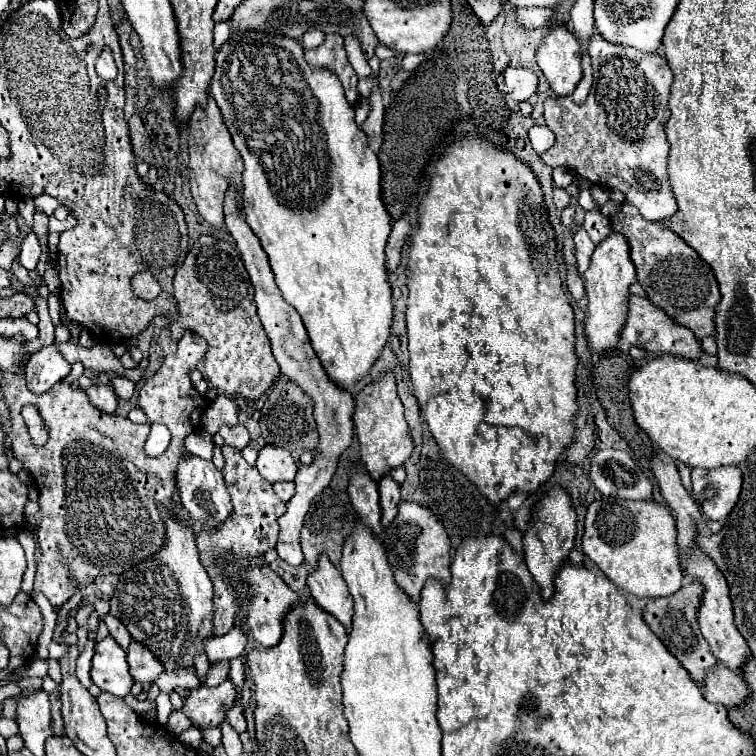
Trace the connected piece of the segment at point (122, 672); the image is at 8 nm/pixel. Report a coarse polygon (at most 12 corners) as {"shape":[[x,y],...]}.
{"shape":[[110,635],[96,643],[90,675],[126,697],[134,683],[126,653]]}

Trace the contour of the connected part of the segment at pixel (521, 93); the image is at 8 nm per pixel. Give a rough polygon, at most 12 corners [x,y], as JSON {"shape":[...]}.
{"shape":[[508,67],[504,87],[514,101],[536,93],[538,77],[530,69]]}

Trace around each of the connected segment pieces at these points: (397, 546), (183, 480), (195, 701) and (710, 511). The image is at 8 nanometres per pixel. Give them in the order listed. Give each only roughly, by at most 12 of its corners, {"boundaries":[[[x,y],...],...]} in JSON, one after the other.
{"boundaries":[[[400,501],[380,539],[394,581],[418,601],[450,583],[450,539],[418,503]],[[212,461],[178,465],[182,507],[218,529],[232,515],[224,475]],[[232,681],[190,689],[182,713],[218,727],[236,699]],[[738,467],[692,469],[706,519],[724,521],[742,489]]]}

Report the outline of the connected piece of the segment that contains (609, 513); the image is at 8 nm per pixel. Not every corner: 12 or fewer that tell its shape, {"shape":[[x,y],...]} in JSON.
{"shape":[[656,501],[590,503],[582,549],[624,593],[682,587],[676,519]]}

